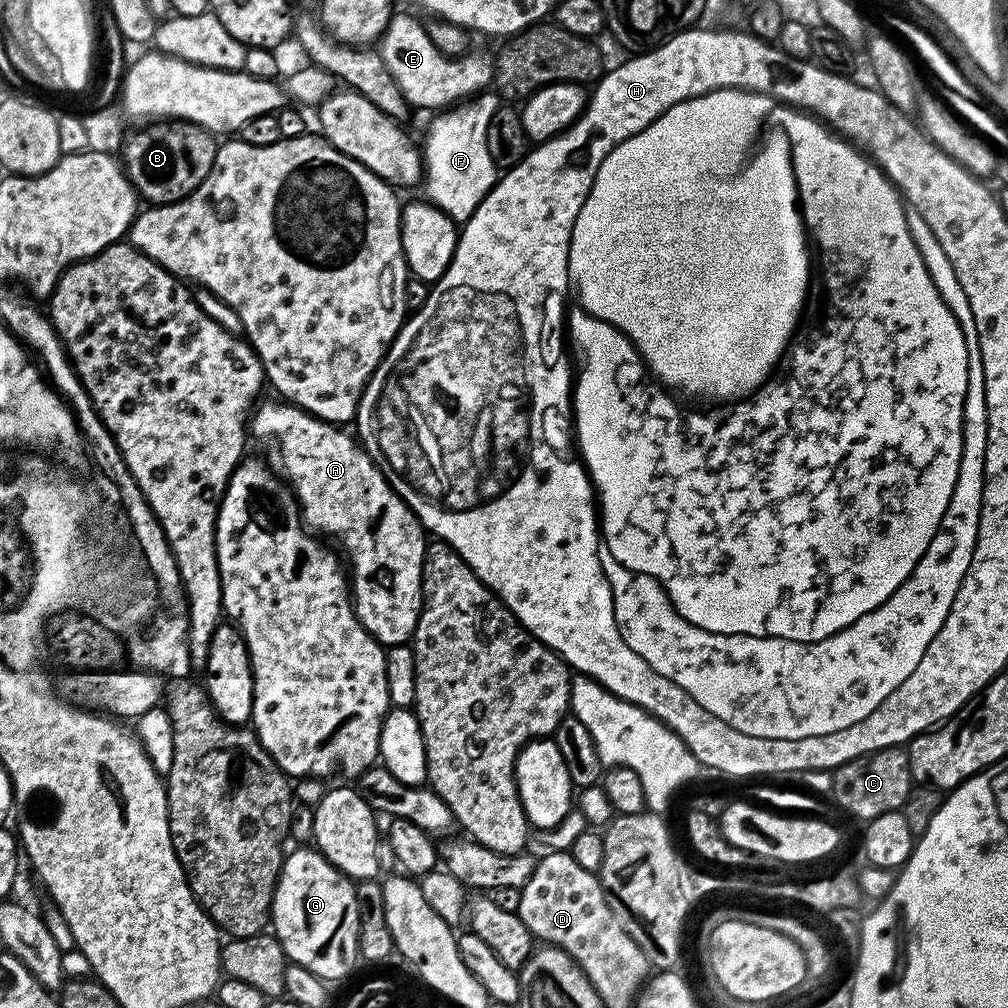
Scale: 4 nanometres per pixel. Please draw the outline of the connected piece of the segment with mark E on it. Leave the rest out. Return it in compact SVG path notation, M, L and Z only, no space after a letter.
M393 15L388 21L388 29L378 41L378 53L384 59L386 70L396 80L397 86L401 90L409 105L416 108L436 108L434 110L444 110L457 102L464 102L467 96L472 96L475 92L480 92L488 83L494 80L494 64L484 56L472 56L465 54L459 58L448 56L428 37L428 28L420 25L412 16Z

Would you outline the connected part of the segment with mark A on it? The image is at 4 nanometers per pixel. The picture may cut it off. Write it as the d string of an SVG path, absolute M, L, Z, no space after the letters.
M261 403L251 417L250 432L251 435L253 432L258 439L268 443L268 448L272 451L273 462L271 463L281 464L285 474L292 479L291 487L294 489L305 525L309 529L317 528L312 530L317 533L325 532L328 536L354 536L353 541L357 547L372 548L372 544L380 544L380 540L368 540L368 536L372 536L376 528L380 528L380 532L388 532L388 528L392 528L388 520L396 520L396 512L409 511L404 499L388 485L386 478L370 458L368 448L360 445L363 443L355 435L347 436L344 433L347 431L343 427L327 424L317 416L303 412L294 404L279 403Z

